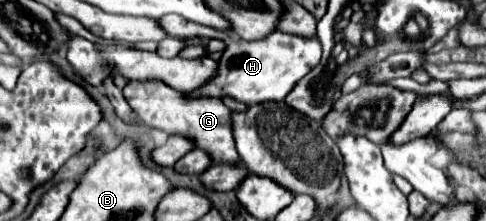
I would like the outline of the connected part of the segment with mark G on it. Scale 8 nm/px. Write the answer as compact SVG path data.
M146 79L146 81L128 81L122 89L128 105L138 113L138 117L156 129L172 133L184 133L184 137L192 137L196 141L196 147L208 149L216 161L238 161L232 127L230 127L230 109L222 103L218 97L188 97L186 93L180 93L166 85L160 79Z

